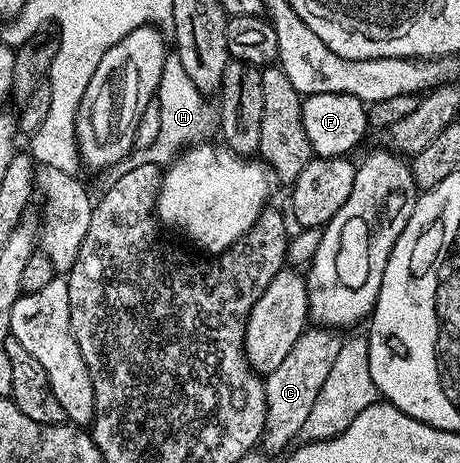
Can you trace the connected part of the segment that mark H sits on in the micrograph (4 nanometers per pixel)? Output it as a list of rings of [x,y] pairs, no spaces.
[[[175,50],[168,51],[165,55],[163,73],[160,76],[155,100],[159,104],[160,123],[154,143],[149,144],[147,148],[134,147],[123,160],[106,167],[99,176],[102,187],[108,188],[120,177],[127,176],[132,169],[141,168],[145,164],[155,164],[163,168],[170,164],[186,146],[212,141],[220,133],[221,117],[218,109],[207,103],[209,101],[206,95],[192,83]]]

